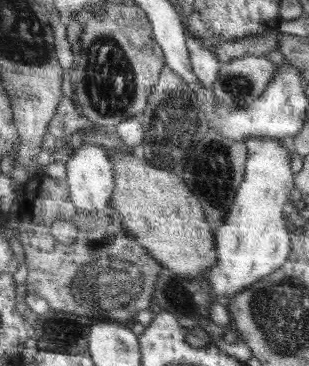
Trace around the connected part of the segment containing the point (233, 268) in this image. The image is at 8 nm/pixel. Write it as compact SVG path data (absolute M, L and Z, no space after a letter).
M251 137L244 140L248 150L244 177L224 221L214 229L218 262L207 270L211 290L218 300L243 293L247 287L271 275L285 263L289 254L289 232L283 222L283 206L293 190L290 138Z

